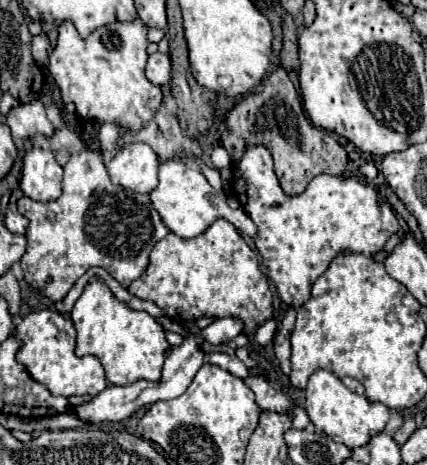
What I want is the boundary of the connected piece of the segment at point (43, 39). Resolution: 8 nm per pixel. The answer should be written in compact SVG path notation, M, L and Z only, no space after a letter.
M38 35L32 39L32 57L38 65L44 65L48 57L48 37L46 35Z

